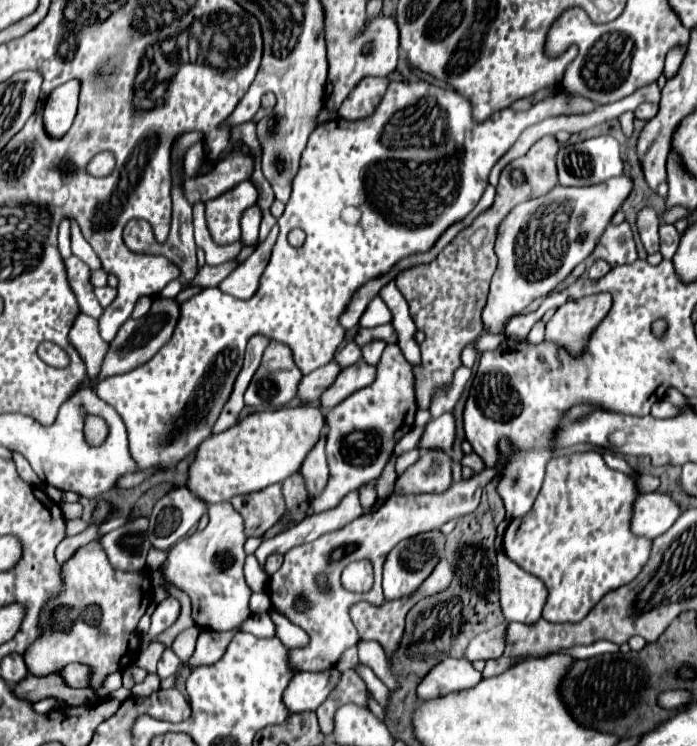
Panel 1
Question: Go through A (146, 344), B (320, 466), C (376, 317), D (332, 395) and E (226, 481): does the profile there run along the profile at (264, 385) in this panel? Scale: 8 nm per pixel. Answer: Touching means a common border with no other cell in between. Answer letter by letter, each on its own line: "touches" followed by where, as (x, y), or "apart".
A: apart
B: apart
C: apart
D: apart
E: touches (274, 409)

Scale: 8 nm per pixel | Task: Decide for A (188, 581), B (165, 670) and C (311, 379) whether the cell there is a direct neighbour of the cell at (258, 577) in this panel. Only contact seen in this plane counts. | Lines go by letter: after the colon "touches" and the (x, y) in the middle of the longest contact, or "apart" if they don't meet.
A: touches (244, 576)
B: apart
C: apart

